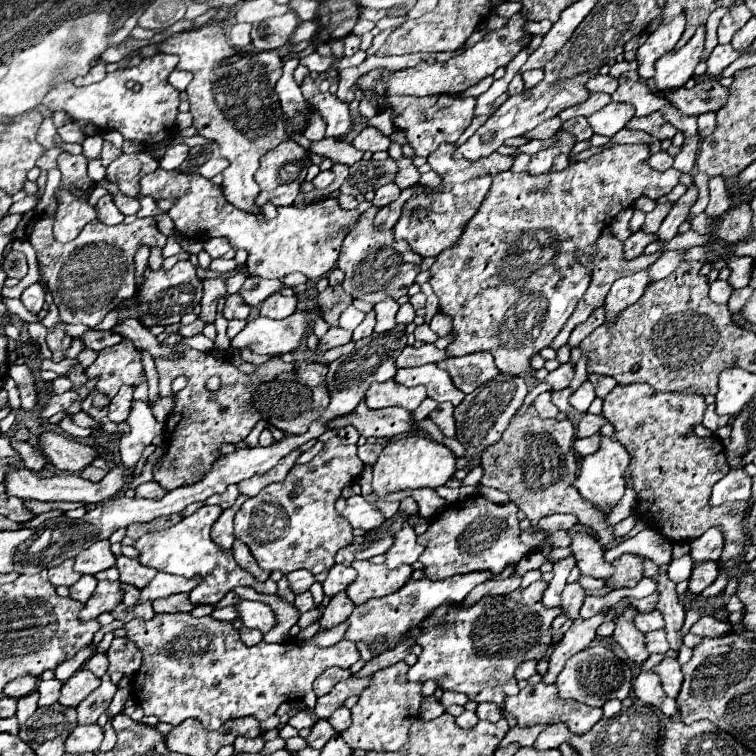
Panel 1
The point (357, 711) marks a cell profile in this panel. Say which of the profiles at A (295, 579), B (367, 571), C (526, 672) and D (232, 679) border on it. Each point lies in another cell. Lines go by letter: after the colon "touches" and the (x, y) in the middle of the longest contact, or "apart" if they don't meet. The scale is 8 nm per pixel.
A: apart
B: apart
C: apart
D: apart

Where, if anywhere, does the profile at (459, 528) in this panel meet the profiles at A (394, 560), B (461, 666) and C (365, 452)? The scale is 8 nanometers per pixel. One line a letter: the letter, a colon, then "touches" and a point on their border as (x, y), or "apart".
A: touches (422, 545)
B: apart
C: apart

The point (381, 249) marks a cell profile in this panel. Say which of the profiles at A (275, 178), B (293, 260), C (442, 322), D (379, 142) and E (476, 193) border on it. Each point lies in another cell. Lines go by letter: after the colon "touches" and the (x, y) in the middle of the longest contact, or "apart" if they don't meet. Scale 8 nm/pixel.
A: apart
B: touches (344, 238)
C: apart
D: apart
E: touches (406, 243)

